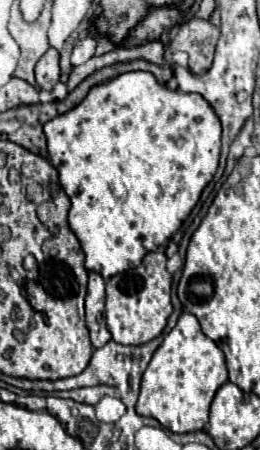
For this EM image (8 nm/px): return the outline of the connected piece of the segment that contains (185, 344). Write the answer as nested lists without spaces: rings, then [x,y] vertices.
[[[184,312],[178,324],[164,336],[162,344],[154,352],[144,376],[136,412],[140,416],[156,418],[164,428],[184,434],[202,430],[208,422],[208,408],[216,390],[228,382],[228,370],[224,352],[202,334],[194,314]]]

